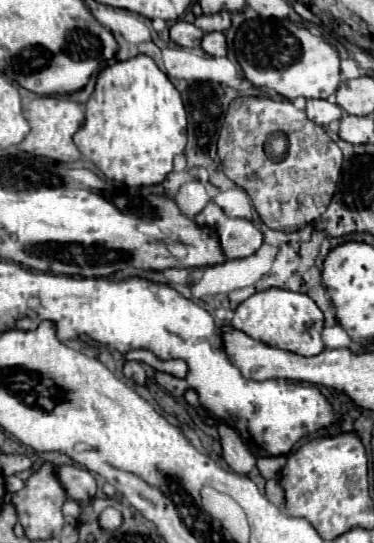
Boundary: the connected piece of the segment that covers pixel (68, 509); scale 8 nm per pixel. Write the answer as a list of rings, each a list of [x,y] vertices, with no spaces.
[[[65,503],[65,505],[63,505],[63,517],[65,517],[67,523],[75,525],[77,519],[79,519],[79,515],[81,515],[79,503]]]

